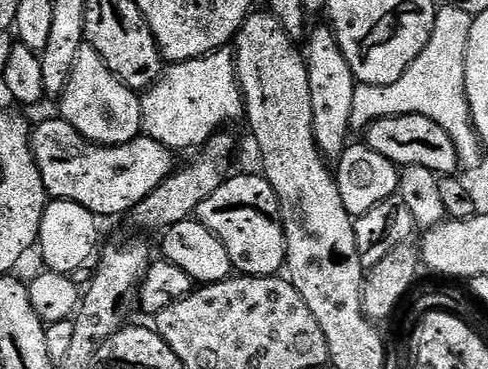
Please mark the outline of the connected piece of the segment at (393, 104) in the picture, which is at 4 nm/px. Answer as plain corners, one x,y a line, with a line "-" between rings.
466,17
434,21
434,32
423,47
423,51
408,65
398,81
388,86
364,86
359,84
353,93
349,126
363,130
379,118
376,113
398,111
401,115
417,115
419,111
430,111
432,121
442,127
451,139
461,140
461,135
470,135
472,124
468,118
464,94
464,47
470,34
471,20

